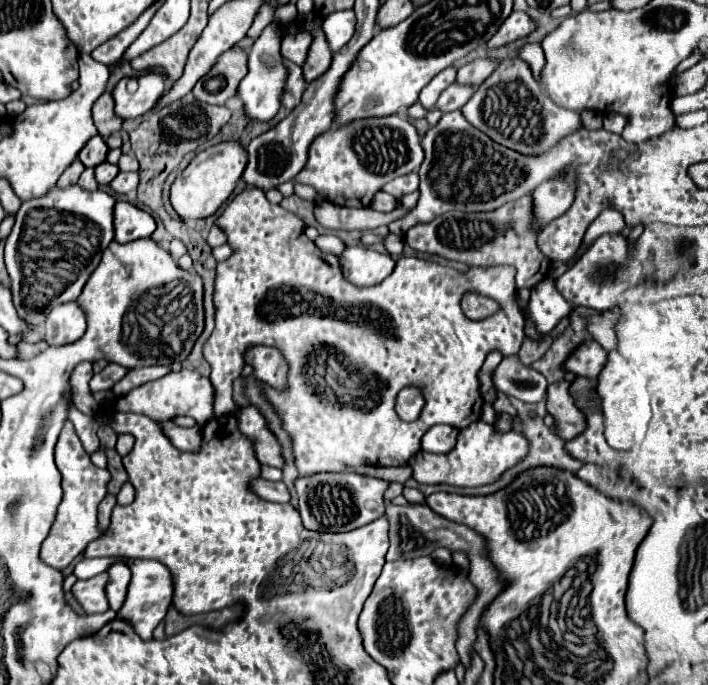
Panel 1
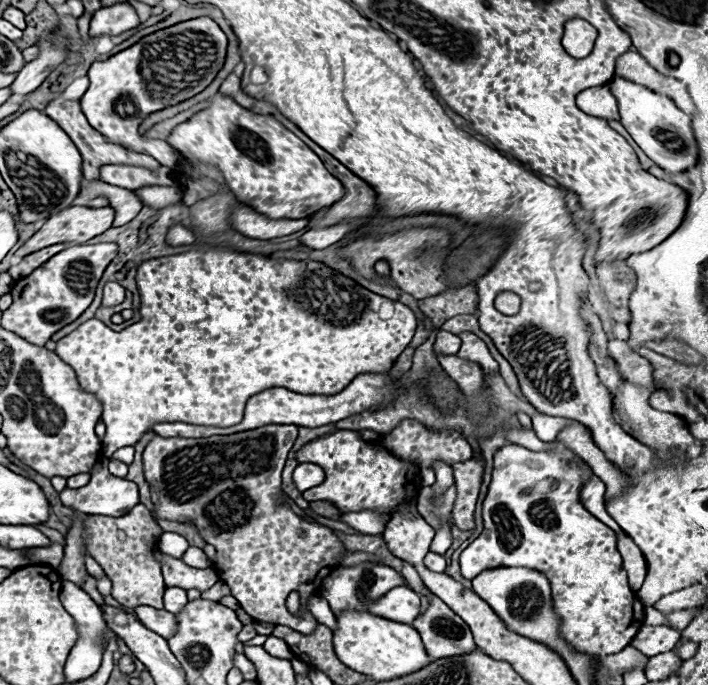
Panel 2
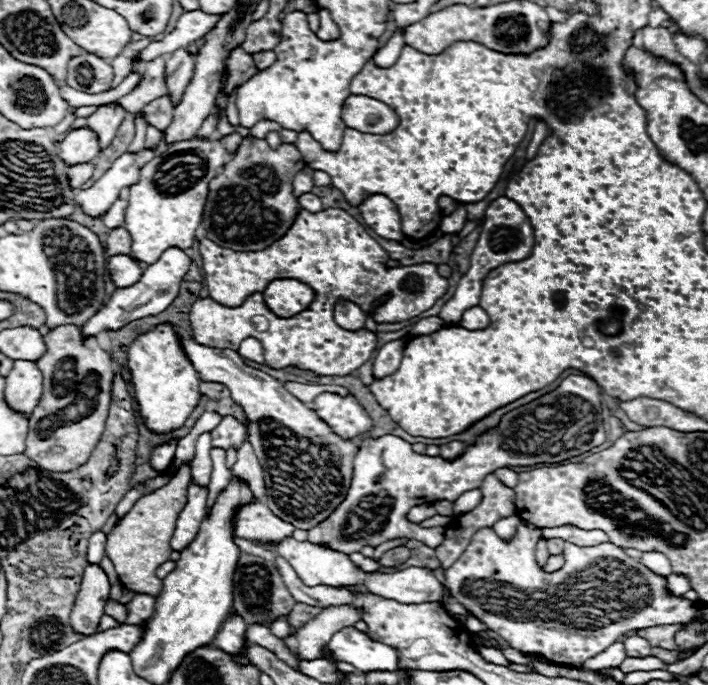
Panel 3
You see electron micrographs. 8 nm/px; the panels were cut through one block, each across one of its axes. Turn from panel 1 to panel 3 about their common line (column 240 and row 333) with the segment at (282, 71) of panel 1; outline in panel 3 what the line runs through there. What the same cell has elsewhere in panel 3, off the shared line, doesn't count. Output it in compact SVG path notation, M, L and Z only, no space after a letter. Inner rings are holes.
M168 248L158 262L150 264L144 268L144 274L140 276L140 280L128 288L118 288L114 290L114 294L110 296L110 300L102 306L102 310L98 310L88 322L84 322L80 326L82 336L98 336L102 330L120 330L122 326L126 326L128 322L134 322L138 318L144 316L154 316L160 314L162 310L166 310L170 306L170 302L178 296L178 288L182 282L182 276L188 272L192 260L190 256L180 250L180 248Z

